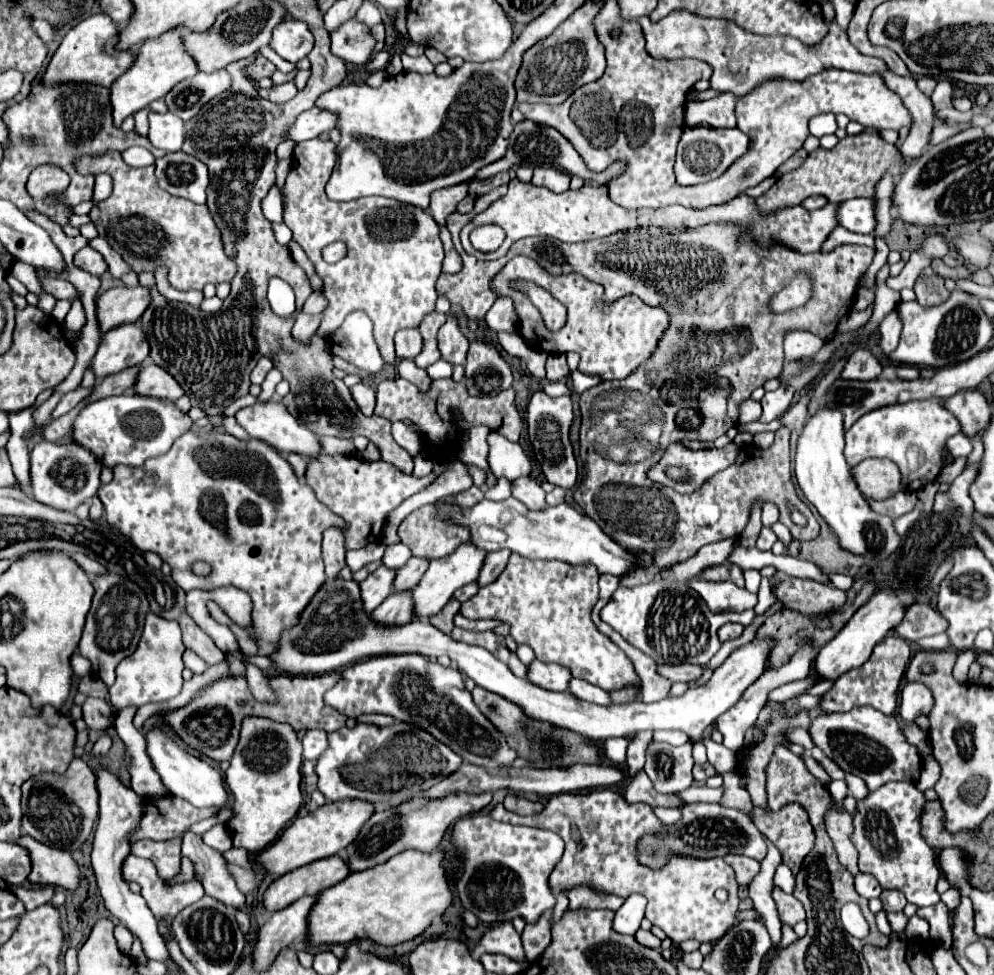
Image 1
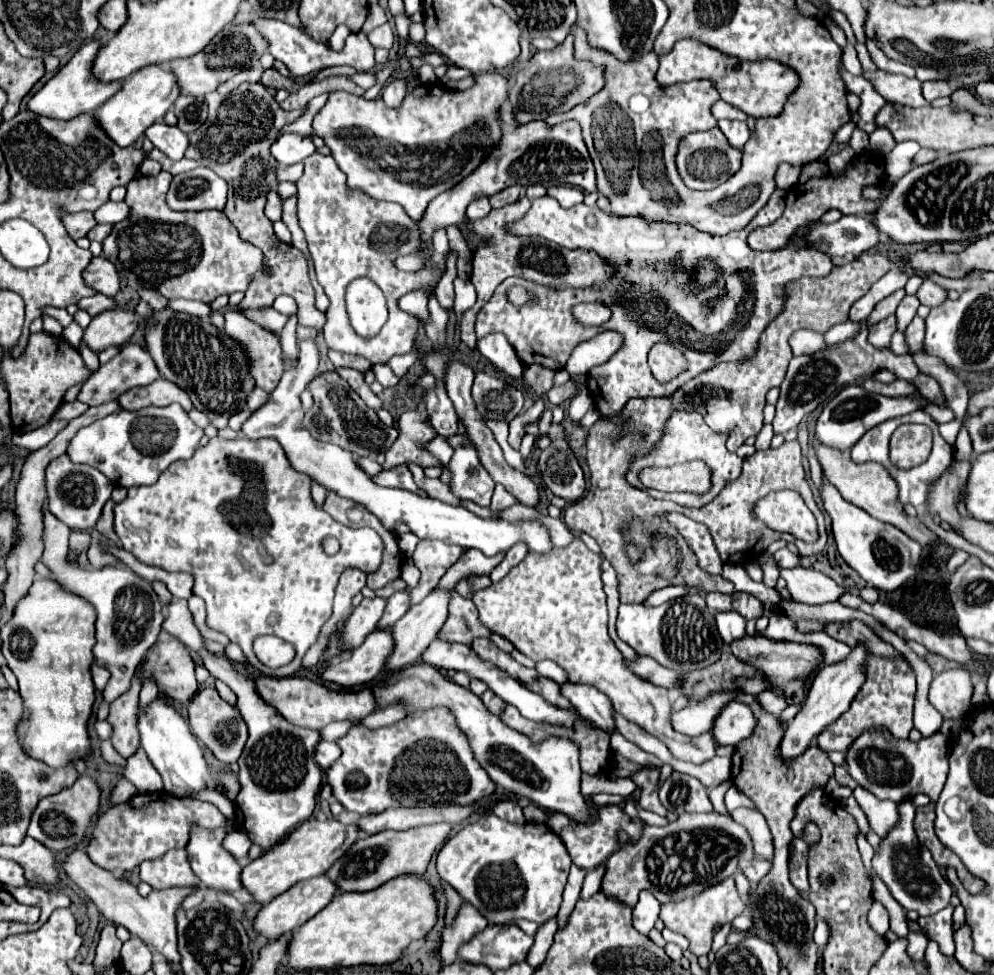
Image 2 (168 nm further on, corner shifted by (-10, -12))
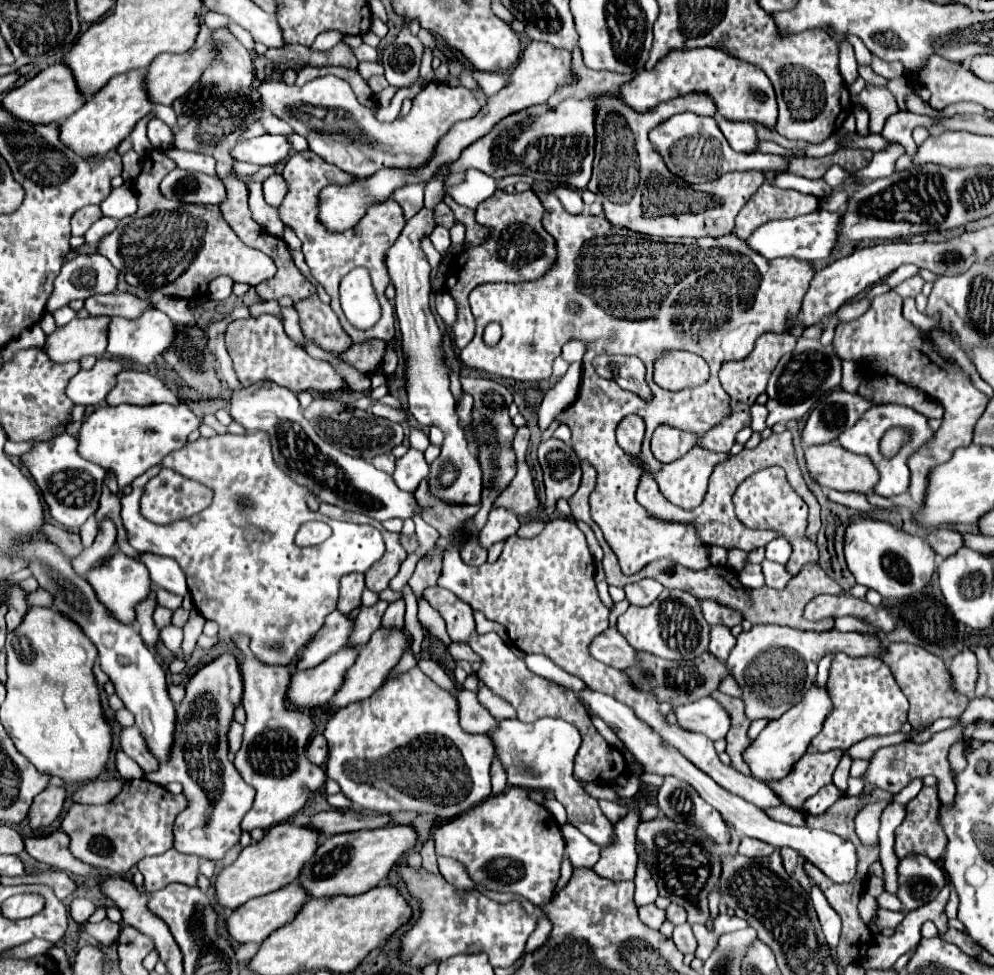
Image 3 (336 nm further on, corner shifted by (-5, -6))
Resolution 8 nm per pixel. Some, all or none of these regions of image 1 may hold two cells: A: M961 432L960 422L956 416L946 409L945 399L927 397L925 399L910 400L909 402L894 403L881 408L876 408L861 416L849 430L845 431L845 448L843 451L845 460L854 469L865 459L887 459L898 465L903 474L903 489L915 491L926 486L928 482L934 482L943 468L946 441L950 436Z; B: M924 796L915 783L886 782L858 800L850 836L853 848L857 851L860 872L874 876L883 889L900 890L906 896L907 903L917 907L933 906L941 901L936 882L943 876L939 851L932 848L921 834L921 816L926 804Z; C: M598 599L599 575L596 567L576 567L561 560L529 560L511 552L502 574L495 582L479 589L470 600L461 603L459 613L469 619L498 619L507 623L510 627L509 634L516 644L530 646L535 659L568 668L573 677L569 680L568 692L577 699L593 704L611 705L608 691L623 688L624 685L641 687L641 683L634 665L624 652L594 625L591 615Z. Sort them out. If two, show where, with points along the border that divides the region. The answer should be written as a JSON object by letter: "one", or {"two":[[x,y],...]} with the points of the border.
{"A":"one","B":"one","C":{"two":[[573,677],[589,681],[607,691]]}}

